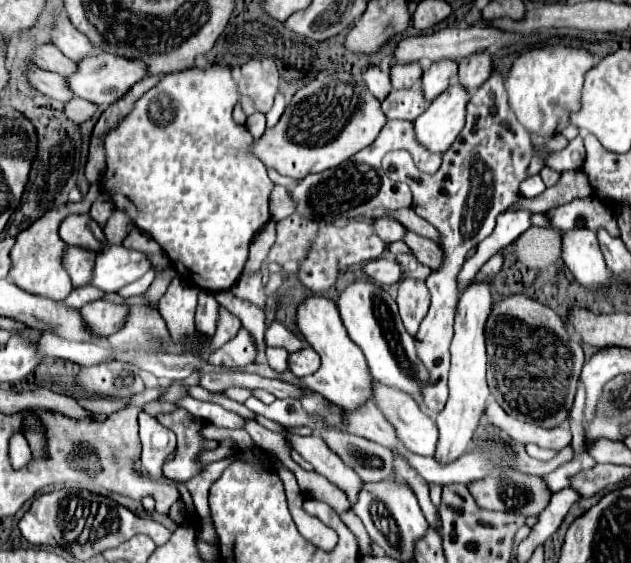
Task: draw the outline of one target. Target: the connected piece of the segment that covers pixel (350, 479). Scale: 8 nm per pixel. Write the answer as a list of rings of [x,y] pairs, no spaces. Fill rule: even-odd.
[[[287,430],[284,437],[291,447],[315,468],[317,474],[325,476],[329,482],[339,486],[349,496],[351,502],[357,500],[357,494],[361,490],[361,478],[355,474],[355,470],[345,466],[337,454],[333,454],[327,448],[321,436],[316,434],[299,436]]]

